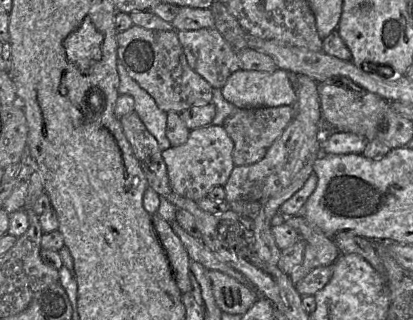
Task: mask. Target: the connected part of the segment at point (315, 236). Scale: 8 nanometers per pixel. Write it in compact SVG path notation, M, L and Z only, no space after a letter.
M302 215L286 217L305 243L302 263L289 276L295 284L317 267L333 265L341 255L333 240L311 225Z

